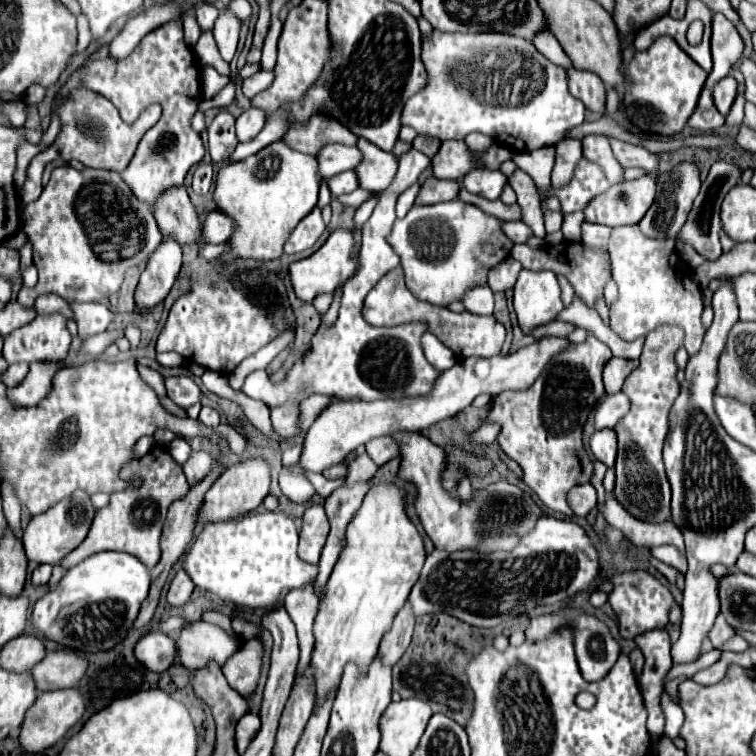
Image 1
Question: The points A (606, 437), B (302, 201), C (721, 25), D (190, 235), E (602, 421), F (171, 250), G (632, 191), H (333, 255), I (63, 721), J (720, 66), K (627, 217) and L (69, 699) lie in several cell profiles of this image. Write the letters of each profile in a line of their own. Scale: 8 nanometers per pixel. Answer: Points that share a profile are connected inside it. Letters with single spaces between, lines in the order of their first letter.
A
B
C J
D
E
F
G K
H
I L

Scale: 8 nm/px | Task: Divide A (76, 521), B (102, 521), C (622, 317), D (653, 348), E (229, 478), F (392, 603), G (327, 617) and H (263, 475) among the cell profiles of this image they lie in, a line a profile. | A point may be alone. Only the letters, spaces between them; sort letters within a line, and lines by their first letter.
A
B
C
D
E H
F G

